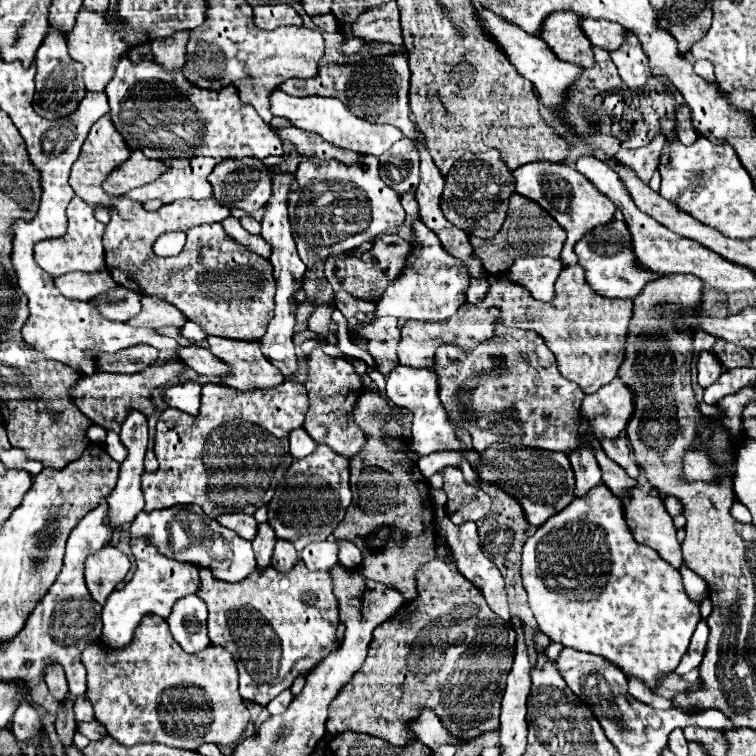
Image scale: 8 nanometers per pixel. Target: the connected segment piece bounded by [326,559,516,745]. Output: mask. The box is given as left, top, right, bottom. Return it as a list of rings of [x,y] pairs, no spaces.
[[[434,559],[422,565],[416,577],[418,597],[412,603],[404,603],[404,609],[398,609],[394,617],[374,629],[362,669],[356,671],[332,699],[326,723],[330,735],[356,731],[386,739],[392,745],[406,745],[406,741],[414,739],[412,733],[408,733],[406,723],[416,717],[420,705],[432,707],[444,725],[448,725],[450,733],[456,733],[460,739],[474,739],[500,725],[500,697],[516,653],[514,627],[492,613],[482,591],[458,571],[456,561]]]

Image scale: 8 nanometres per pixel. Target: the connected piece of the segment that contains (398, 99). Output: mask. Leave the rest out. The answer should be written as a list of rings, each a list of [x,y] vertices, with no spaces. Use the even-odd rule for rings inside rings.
[[[394,55],[394,57],[386,57],[380,63],[372,61],[356,67],[338,67],[338,65],[320,67],[318,75],[312,79],[290,79],[282,85],[282,89],[290,95],[338,97],[340,101],[344,101],[344,105],[352,107],[354,113],[358,113],[360,117],[372,123],[394,125],[402,129],[404,137],[416,141],[418,139],[416,125],[410,119],[410,107],[408,107],[408,87],[410,87],[410,69],[408,69],[408,59],[404,55]],[[298,85],[302,89],[298,89]]]

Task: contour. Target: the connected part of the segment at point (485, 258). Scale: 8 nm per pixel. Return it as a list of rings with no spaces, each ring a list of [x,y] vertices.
[[[528,199],[528,205],[520,205],[520,209],[516,209],[516,205],[508,205],[508,217],[506,217],[502,231],[498,233],[496,239],[486,241],[486,243],[490,243],[492,249],[484,251],[484,241],[476,239],[476,237],[470,237],[470,243],[474,249],[472,255],[476,259],[480,259],[482,263],[494,263],[490,267],[484,267],[486,273],[504,275],[504,273],[508,273],[508,269],[512,267],[512,263],[518,257],[546,255],[546,251],[550,249],[548,255],[558,259],[560,251],[562,251],[562,243],[564,243],[564,229],[560,229],[560,225],[556,225],[556,221],[548,213],[544,213],[544,209],[540,209],[540,205],[536,205],[536,201]]]

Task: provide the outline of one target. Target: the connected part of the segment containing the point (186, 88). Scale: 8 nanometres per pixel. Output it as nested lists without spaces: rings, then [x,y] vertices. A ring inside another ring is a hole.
[[[122,55],[118,59],[118,65],[114,67],[114,77],[106,85],[108,105],[110,105],[110,119],[116,127],[116,131],[124,137],[130,151],[142,151],[148,159],[162,161],[168,165],[160,177],[148,185],[142,185],[138,189],[128,191],[124,197],[134,199],[138,203],[144,203],[146,199],[160,199],[164,203],[172,203],[178,199],[210,199],[212,197],[212,185],[208,183],[210,169],[214,169],[216,163],[220,163],[224,157],[258,157],[266,159],[270,155],[282,155],[282,141],[276,135],[276,131],[264,123],[264,119],[256,113],[256,109],[248,103],[244,103],[238,97],[238,89],[234,85],[226,85],[222,89],[204,89],[198,85],[192,85],[184,75],[182,69],[166,71],[164,67],[158,67],[154,59],[142,59],[140,63],[134,63],[128,55]]]

